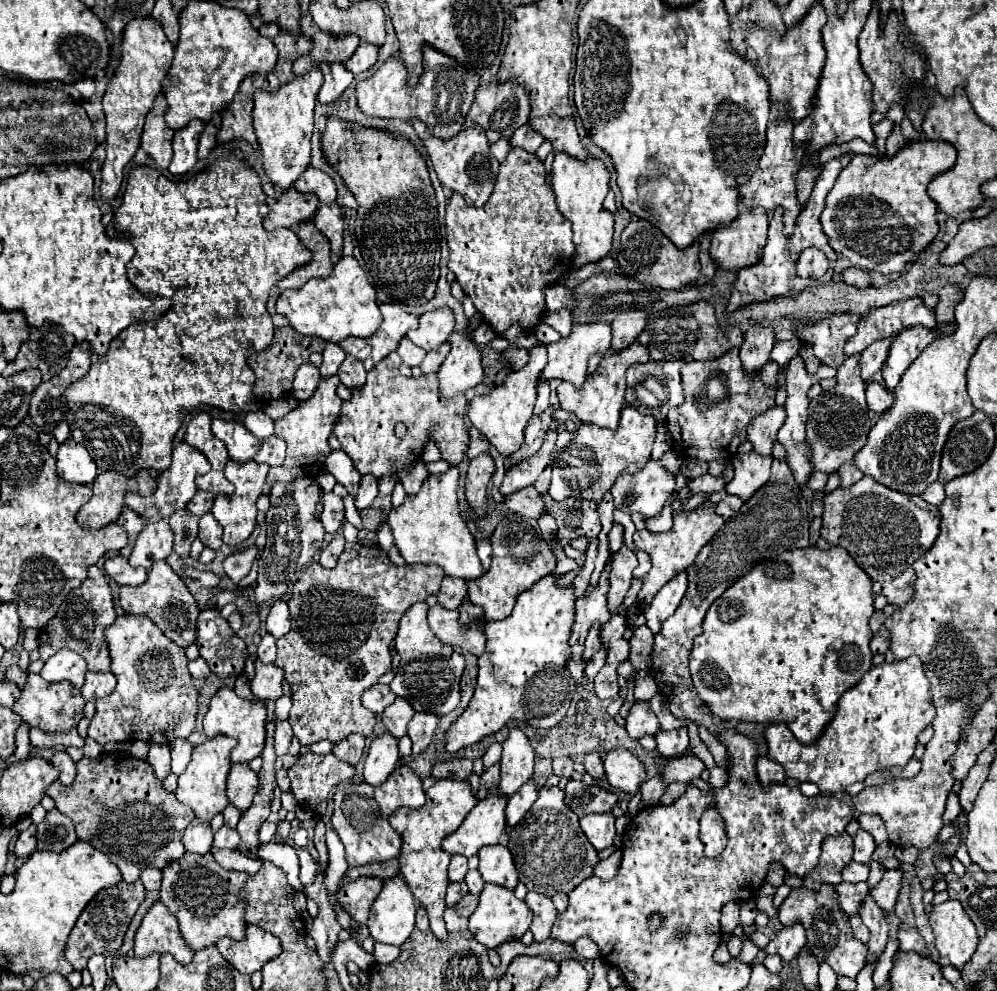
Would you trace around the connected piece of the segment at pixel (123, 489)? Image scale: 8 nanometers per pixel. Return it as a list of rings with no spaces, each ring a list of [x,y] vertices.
[[[103,471],[91,485],[93,497],[79,509],[77,523],[83,529],[101,529],[115,523],[123,513],[127,493],[151,495],[155,487],[157,481],[149,475],[149,471],[141,471],[133,479],[127,479],[115,471]]]

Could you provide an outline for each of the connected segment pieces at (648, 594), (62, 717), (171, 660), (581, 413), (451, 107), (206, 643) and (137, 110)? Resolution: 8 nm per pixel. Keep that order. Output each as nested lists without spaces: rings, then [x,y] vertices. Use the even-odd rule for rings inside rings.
[[[705,501],[703,505],[699,505],[695,511],[683,511],[683,513],[675,513],[673,519],[673,529],[667,533],[635,533],[635,545],[643,551],[647,551],[651,555],[653,567],[647,573],[647,577],[643,579],[643,587],[637,595],[637,605],[641,611],[647,611],[653,597],[657,595],[657,591],[669,581],[673,579],[679,571],[685,571],[687,567],[691,567],[691,563],[695,563],[695,557],[699,555],[701,547],[707,545],[713,535],[719,531],[719,527],[723,525],[723,517],[715,513],[715,507],[711,501]]]
[[[29,673],[27,685],[21,691],[21,697],[15,701],[13,711],[29,727],[41,727],[47,733],[57,733],[57,731],[69,731],[77,727],[77,723],[83,719],[83,707],[85,707],[85,701],[81,697],[81,691],[73,687],[73,683],[67,683],[67,681],[47,683],[41,675]]]
[[[121,615],[105,631],[105,641],[111,657],[111,673],[117,677],[117,687],[111,695],[97,699],[97,713],[89,725],[89,737],[99,745],[109,741],[145,741],[151,745],[171,745],[175,739],[187,739],[195,729],[197,689],[187,669],[185,649],[171,643],[145,615]]]
[[[637,341],[631,343],[627,349],[619,351],[619,353],[609,353],[609,357],[601,359],[597,371],[585,379],[581,389],[571,387],[569,383],[559,383],[557,387],[557,397],[561,403],[561,409],[573,413],[581,423],[591,423],[597,427],[607,427],[613,429],[619,425],[619,415],[623,409],[623,397],[625,397],[625,373],[631,365],[635,363],[647,363],[649,361],[649,353],[643,345],[639,345]]]
[[[423,47],[423,67],[425,73],[421,75],[419,83],[415,87],[407,85],[407,69],[399,57],[391,57],[385,61],[375,75],[371,75],[365,81],[357,83],[357,103],[361,111],[369,117],[381,117],[381,119],[421,119],[435,137],[439,139],[451,139],[463,129],[465,115],[473,103],[473,93],[479,85],[479,75],[473,71],[467,71],[461,67],[455,59],[433,51],[431,47]],[[427,63],[439,63],[437,71],[431,71]]]
[[[205,609],[197,621],[197,645],[201,657],[219,679],[239,677],[249,657],[243,639],[233,633],[217,609]]]
[[[133,19],[123,33],[121,43],[121,63],[115,77],[107,85],[107,93],[103,97],[103,111],[107,117],[107,159],[101,167],[101,187],[99,195],[103,201],[111,201],[117,197],[125,165],[133,159],[141,143],[141,131],[145,123],[145,115],[153,109],[155,97],[163,91],[163,81],[169,75],[173,59],[173,45],[165,37],[163,29],[155,19]]]

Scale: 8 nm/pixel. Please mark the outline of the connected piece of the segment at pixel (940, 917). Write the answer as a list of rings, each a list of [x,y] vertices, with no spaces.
[[[949,899],[941,905],[933,905],[929,923],[935,933],[935,947],[939,949],[939,955],[953,967],[961,969],[971,959],[979,943],[975,925],[963,911],[961,903]]]

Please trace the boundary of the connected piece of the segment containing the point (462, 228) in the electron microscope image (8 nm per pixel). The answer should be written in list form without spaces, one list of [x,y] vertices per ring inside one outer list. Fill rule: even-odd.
[[[511,149],[507,159],[501,163],[501,171],[489,201],[483,207],[469,207],[463,197],[451,195],[447,207],[447,241],[449,241],[449,269],[455,281],[463,287],[465,295],[471,297],[483,319],[499,333],[513,323],[519,323],[525,331],[535,329],[543,319],[545,299],[543,289],[553,285],[563,273],[571,269],[571,257],[575,245],[571,241],[571,223],[557,211],[555,195],[545,183],[543,163],[523,149]]]

